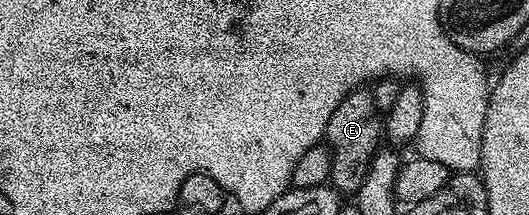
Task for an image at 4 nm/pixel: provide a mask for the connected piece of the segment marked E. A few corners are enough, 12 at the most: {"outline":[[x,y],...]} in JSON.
{"outline":[[364,86],[346,94],[324,135],[330,184],[355,194],[381,147],[381,116]]}

